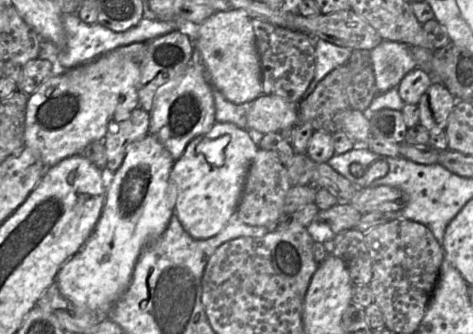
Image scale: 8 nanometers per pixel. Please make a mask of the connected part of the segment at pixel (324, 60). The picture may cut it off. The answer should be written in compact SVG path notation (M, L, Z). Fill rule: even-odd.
M320 38L313 39L316 53L315 75L308 89L304 93L304 98L314 91L318 83L328 73L345 64L353 51L351 48L337 46Z

